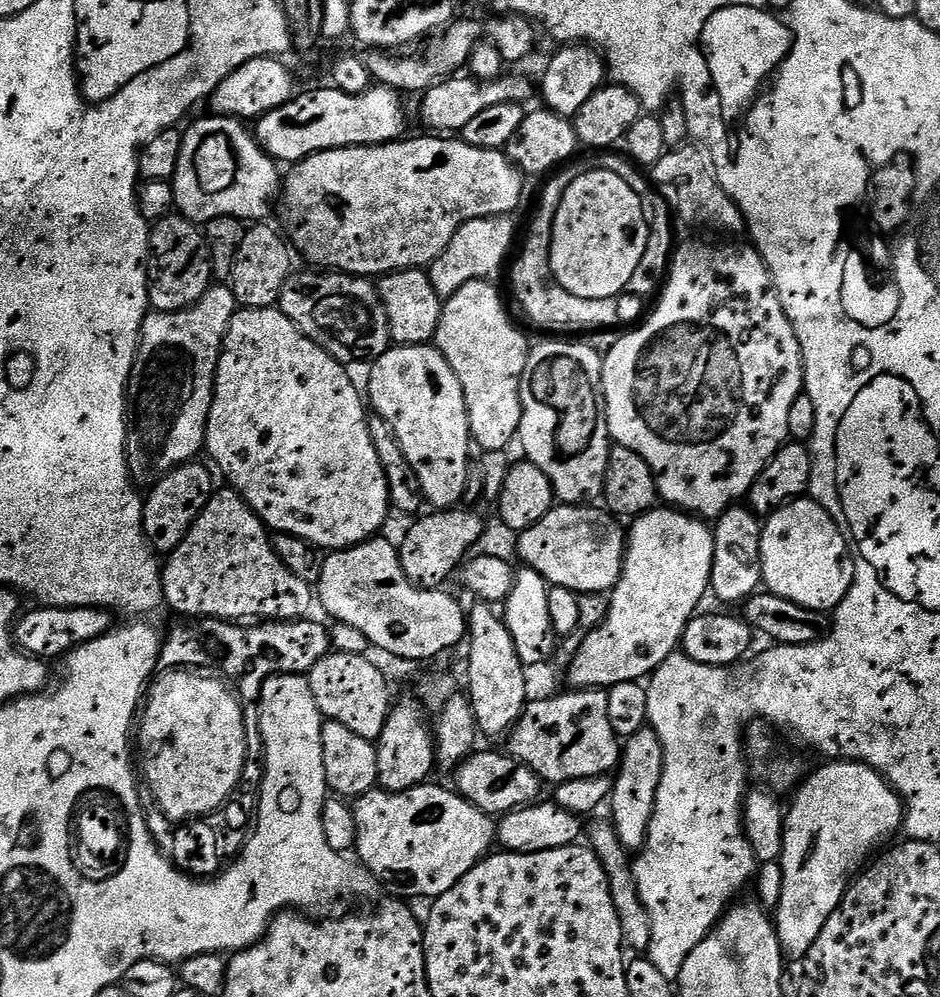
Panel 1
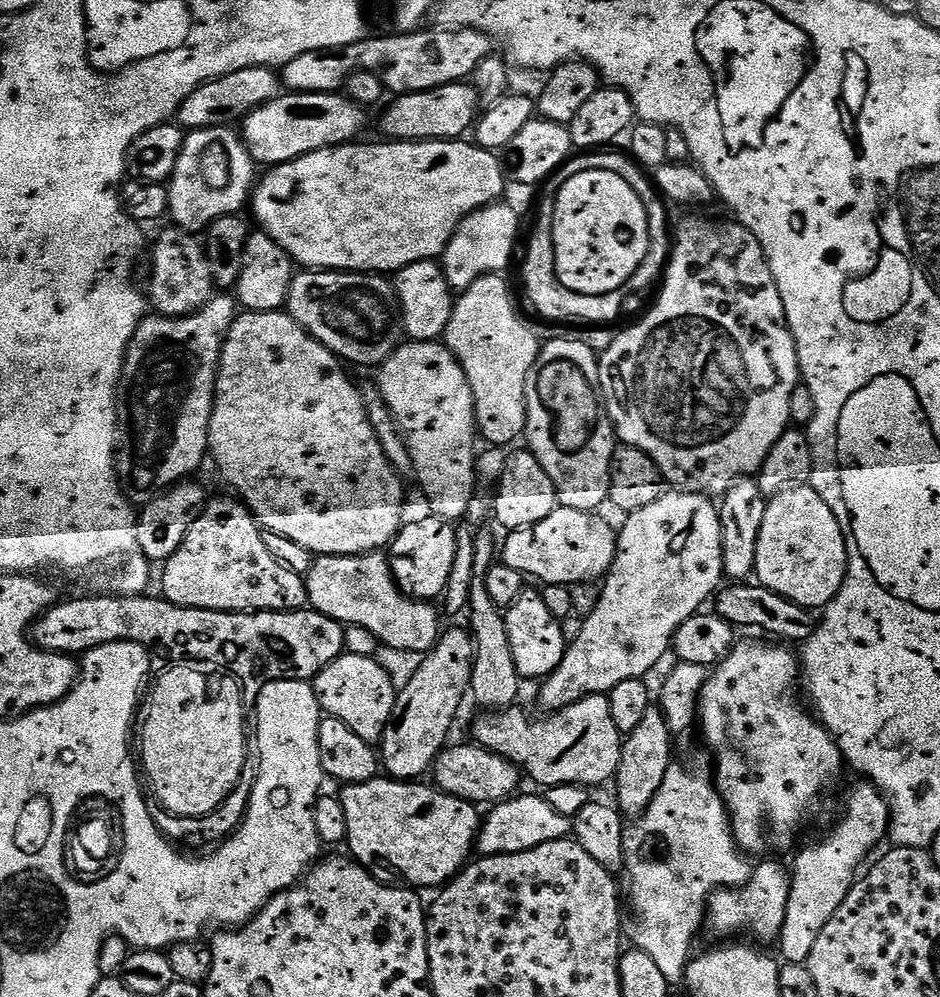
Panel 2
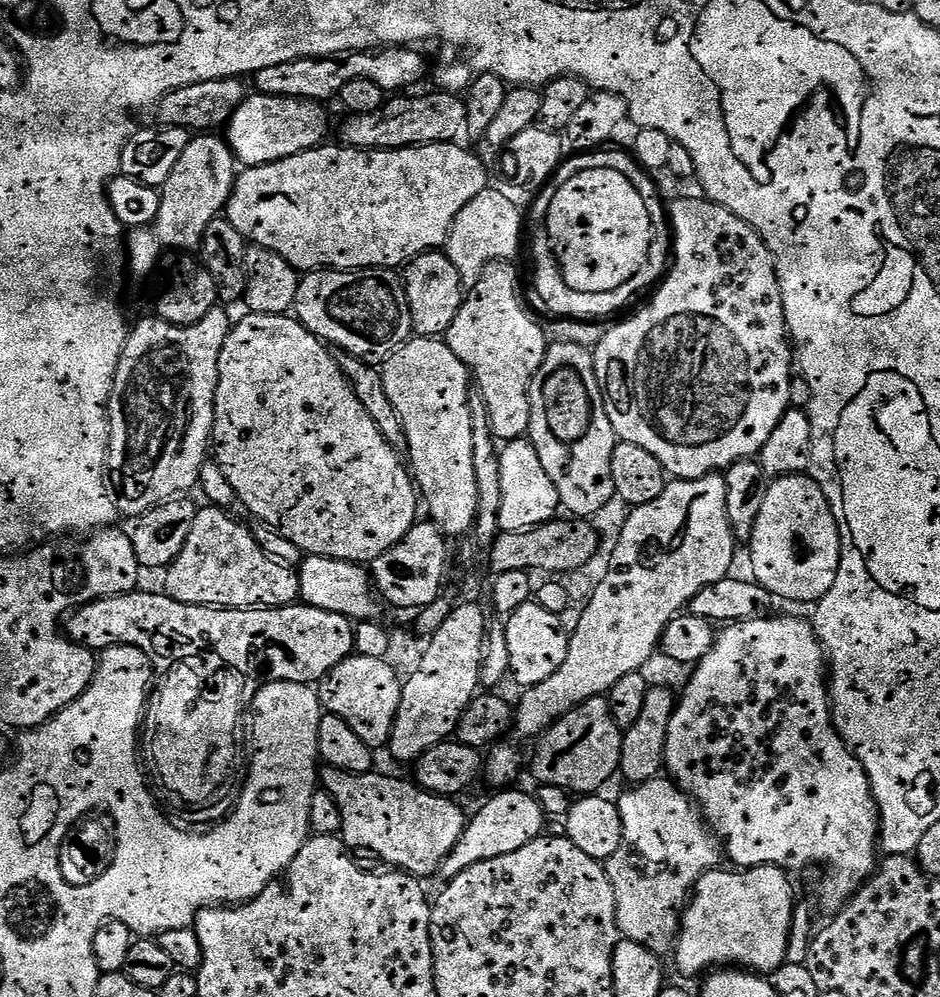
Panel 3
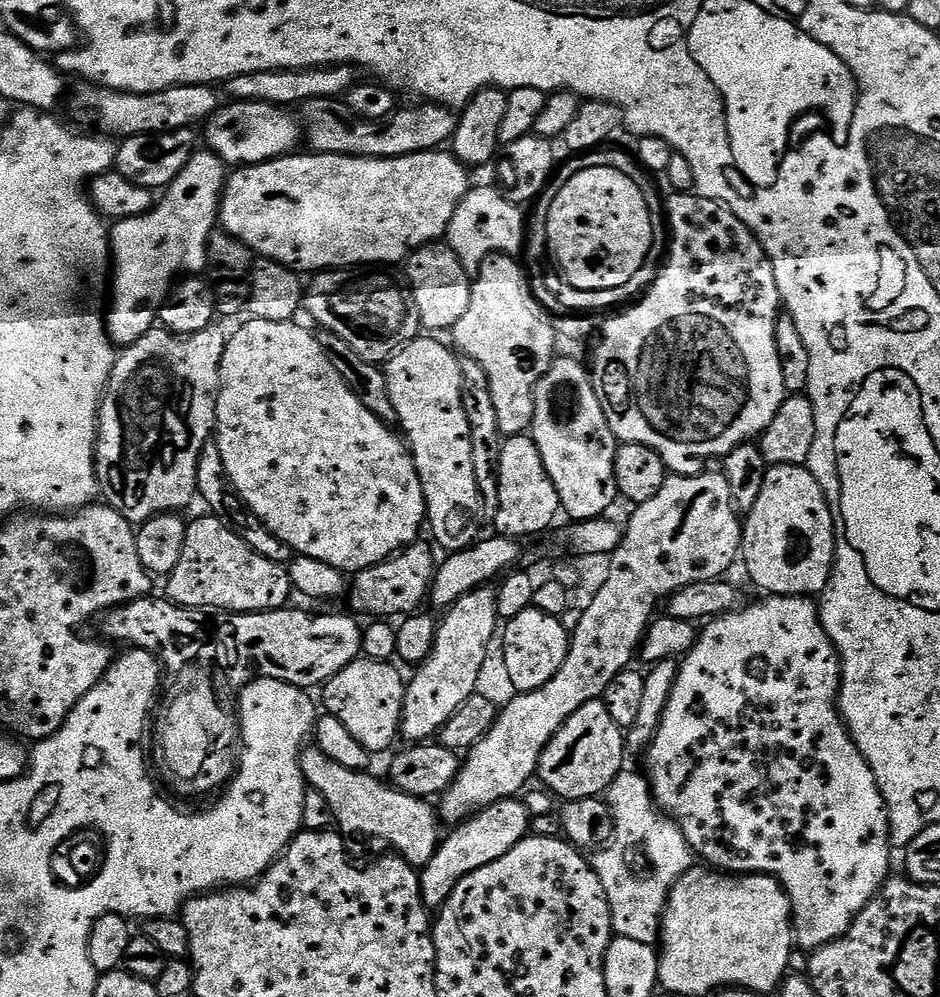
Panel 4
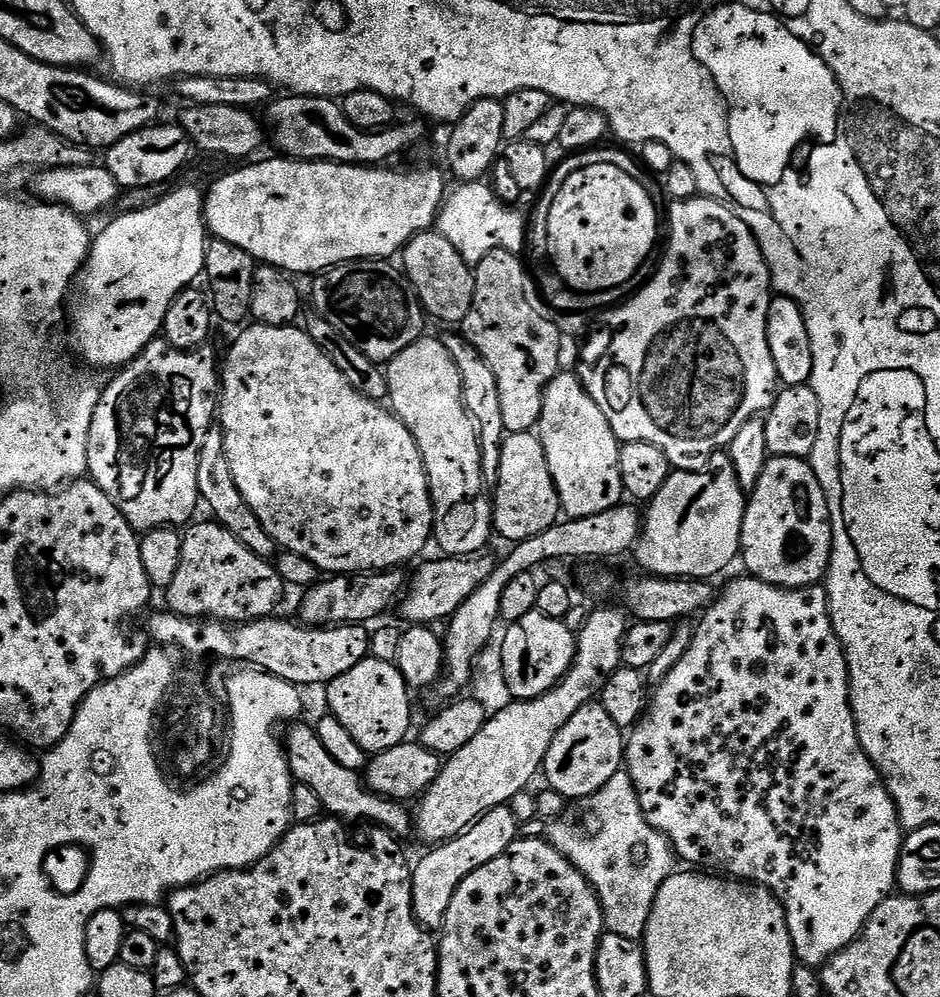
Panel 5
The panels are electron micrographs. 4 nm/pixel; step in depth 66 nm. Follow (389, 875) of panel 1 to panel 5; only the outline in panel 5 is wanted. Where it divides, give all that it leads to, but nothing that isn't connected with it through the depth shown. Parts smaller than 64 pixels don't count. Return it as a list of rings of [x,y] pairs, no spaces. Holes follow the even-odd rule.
[[[293,723],[287,729],[289,732],[288,740],[286,736],[286,751],[293,781],[310,786],[310,790],[318,794],[325,813],[329,817],[339,818],[345,822],[369,820],[370,823],[376,824],[372,826],[379,826],[397,838],[404,838],[407,832],[411,833],[414,828],[414,820],[410,812],[404,809],[407,807],[401,801],[385,800],[383,796],[371,792],[361,773],[346,770],[346,766],[338,766],[338,762],[334,762],[334,758],[326,754],[326,746],[322,746],[315,727],[311,723],[304,723]]]

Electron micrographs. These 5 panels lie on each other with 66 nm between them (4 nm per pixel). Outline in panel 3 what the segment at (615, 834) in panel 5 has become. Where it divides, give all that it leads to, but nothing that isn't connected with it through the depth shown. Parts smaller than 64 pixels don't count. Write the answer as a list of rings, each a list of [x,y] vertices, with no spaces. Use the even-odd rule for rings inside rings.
[[[671,779],[648,780],[628,791],[632,792],[624,792],[618,797],[624,839],[617,852],[606,861],[610,886],[614,886],[616,921],[623,939],[638,942],[646,946],[646,950],[664,958],[667,952],[669,955],[676,947],[680,935],[680,918],[696,883],[719,865],[716,863],[722,860],[722,849],[712,835],[701,809]]]

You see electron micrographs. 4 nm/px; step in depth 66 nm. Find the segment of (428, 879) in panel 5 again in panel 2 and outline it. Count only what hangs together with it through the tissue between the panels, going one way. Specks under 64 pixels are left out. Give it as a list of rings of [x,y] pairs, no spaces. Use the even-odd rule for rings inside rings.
[[[517,794],[500,801],[491,809],[489,816],[483,817],[480,825],[480,835],[476,838],[475,851],[481,857],[505,856],[518,854],[526,850],[534,850],[546,842],[563,840],[573,831],[573,821],[567,816],[558,814],[554,806],[543,795],[523,796]]]

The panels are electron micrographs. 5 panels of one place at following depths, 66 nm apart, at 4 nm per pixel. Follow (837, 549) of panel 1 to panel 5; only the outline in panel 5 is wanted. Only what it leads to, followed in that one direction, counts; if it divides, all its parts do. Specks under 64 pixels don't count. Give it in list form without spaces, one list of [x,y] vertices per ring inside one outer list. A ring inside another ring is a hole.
[[[773,456],[758,478],[758,486],[747,497],[744,505],[744,521],[740,535],[740,556],[747,575],[765,580],[779,588],[810,588],[819,585],[827,577],[828,563],[832,557],[832,515],[826,502],[826,494],[807,459]]]

